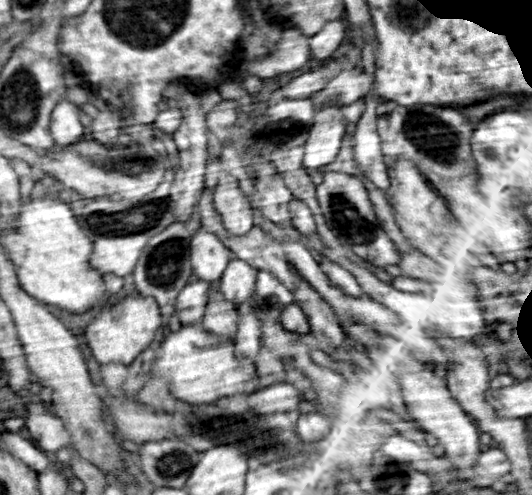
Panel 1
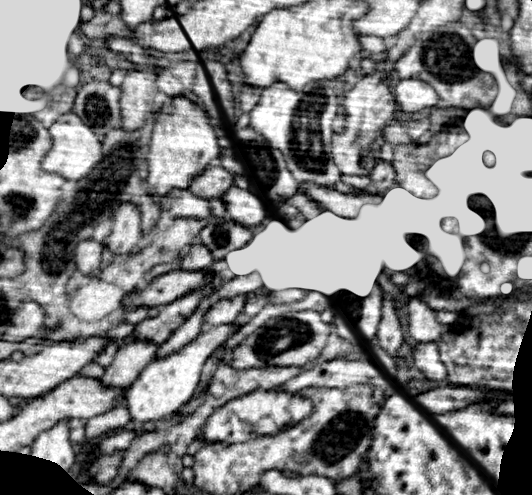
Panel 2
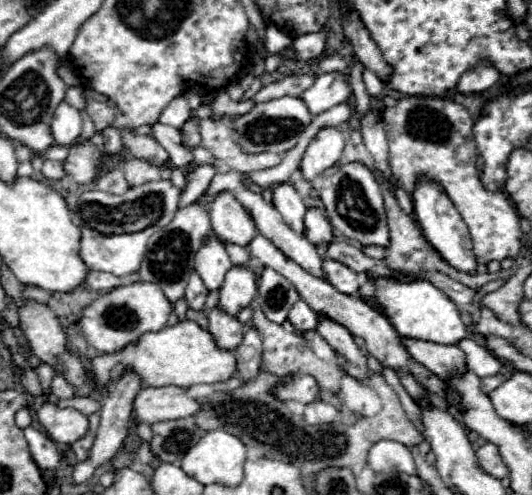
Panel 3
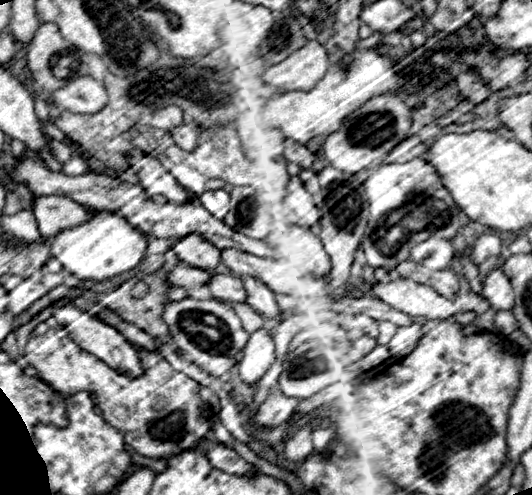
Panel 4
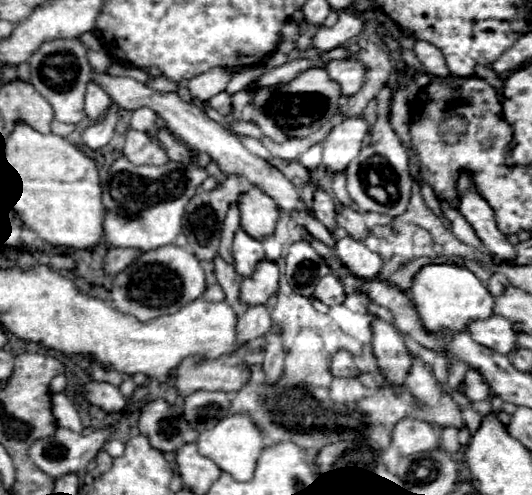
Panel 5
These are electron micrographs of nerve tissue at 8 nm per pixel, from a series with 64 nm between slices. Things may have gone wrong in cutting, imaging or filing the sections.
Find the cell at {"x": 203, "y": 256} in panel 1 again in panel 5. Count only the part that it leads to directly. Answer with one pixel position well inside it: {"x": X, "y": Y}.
{"x": 247, "y": 251}

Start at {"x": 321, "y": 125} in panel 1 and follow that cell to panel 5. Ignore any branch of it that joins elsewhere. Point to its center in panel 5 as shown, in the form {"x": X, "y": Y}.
{"x": 342, "y": 146}

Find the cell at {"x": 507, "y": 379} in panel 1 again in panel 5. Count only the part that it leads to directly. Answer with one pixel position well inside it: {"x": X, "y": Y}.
{"x": 522, "y": 359}

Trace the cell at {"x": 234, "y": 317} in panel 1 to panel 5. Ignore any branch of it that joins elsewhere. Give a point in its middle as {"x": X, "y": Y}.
{"x": 257, "y": 322}

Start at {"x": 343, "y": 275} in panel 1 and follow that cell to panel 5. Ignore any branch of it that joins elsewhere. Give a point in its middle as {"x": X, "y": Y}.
{"x": 364, "y": 264}

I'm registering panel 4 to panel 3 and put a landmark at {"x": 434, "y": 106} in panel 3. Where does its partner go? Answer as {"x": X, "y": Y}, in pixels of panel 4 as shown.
{"x": 166, "y": 448}

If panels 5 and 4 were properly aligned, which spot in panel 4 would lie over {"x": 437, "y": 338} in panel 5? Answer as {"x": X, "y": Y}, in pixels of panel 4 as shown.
{"x": 101, "y": 189}

